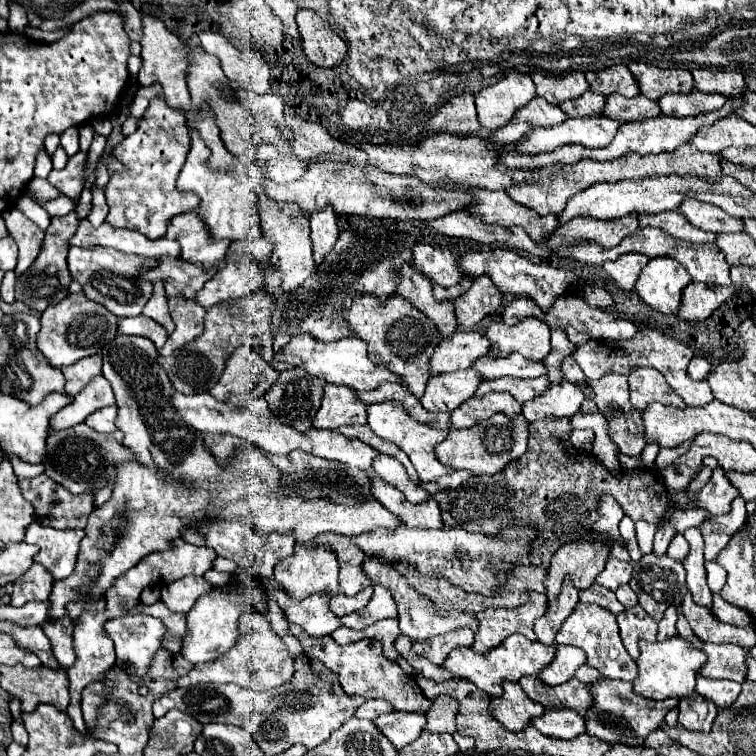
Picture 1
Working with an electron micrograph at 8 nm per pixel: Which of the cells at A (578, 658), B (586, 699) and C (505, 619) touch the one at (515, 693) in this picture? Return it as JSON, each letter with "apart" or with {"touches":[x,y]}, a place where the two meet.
{"A":"apart","B":{"touches":[530,697]},"C":"apart"}

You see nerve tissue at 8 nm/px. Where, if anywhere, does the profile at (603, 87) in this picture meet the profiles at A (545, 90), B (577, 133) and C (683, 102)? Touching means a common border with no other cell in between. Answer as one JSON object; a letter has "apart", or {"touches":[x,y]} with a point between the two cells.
{"A":{"touches":[586,80]},"B":"apart","C":"apart"}

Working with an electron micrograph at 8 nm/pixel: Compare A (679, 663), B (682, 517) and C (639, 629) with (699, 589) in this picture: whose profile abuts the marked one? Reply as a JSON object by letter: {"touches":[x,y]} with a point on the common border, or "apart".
{"A":"apart","B":{"touches":[690,527]},"C":"apart"}

